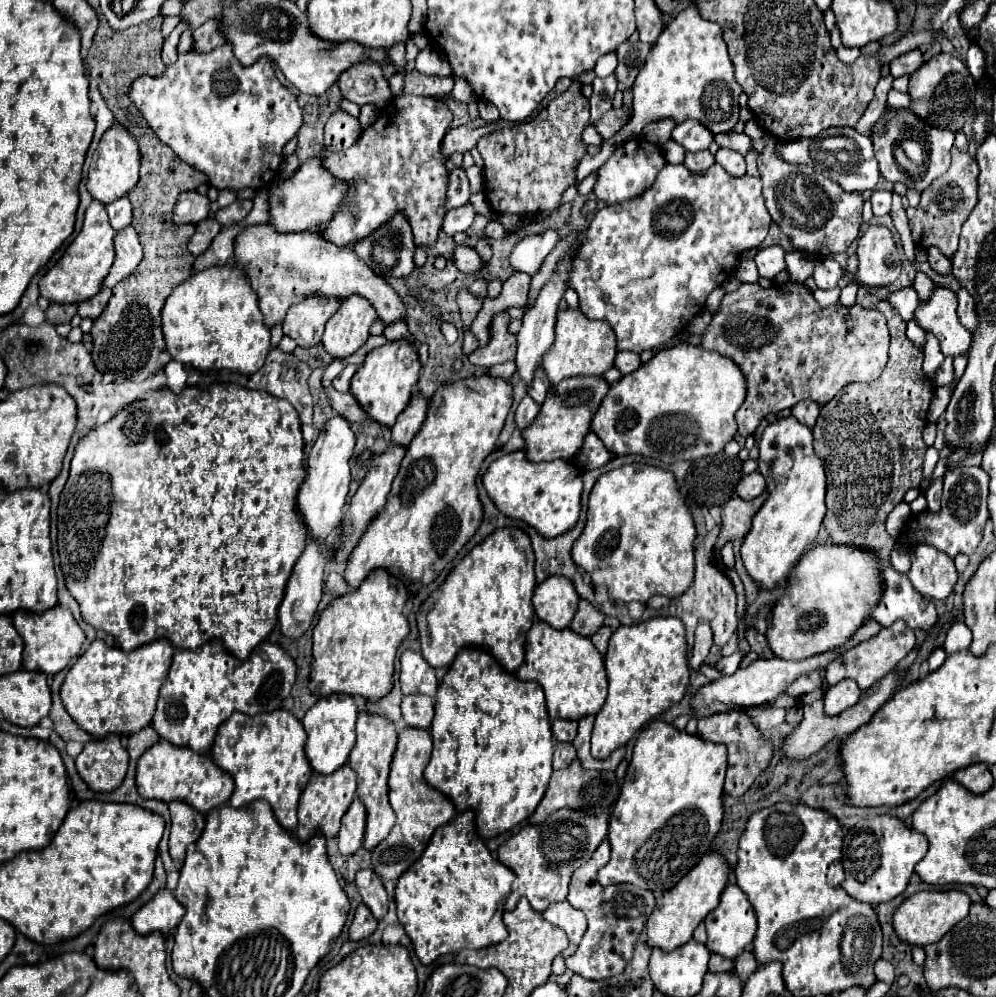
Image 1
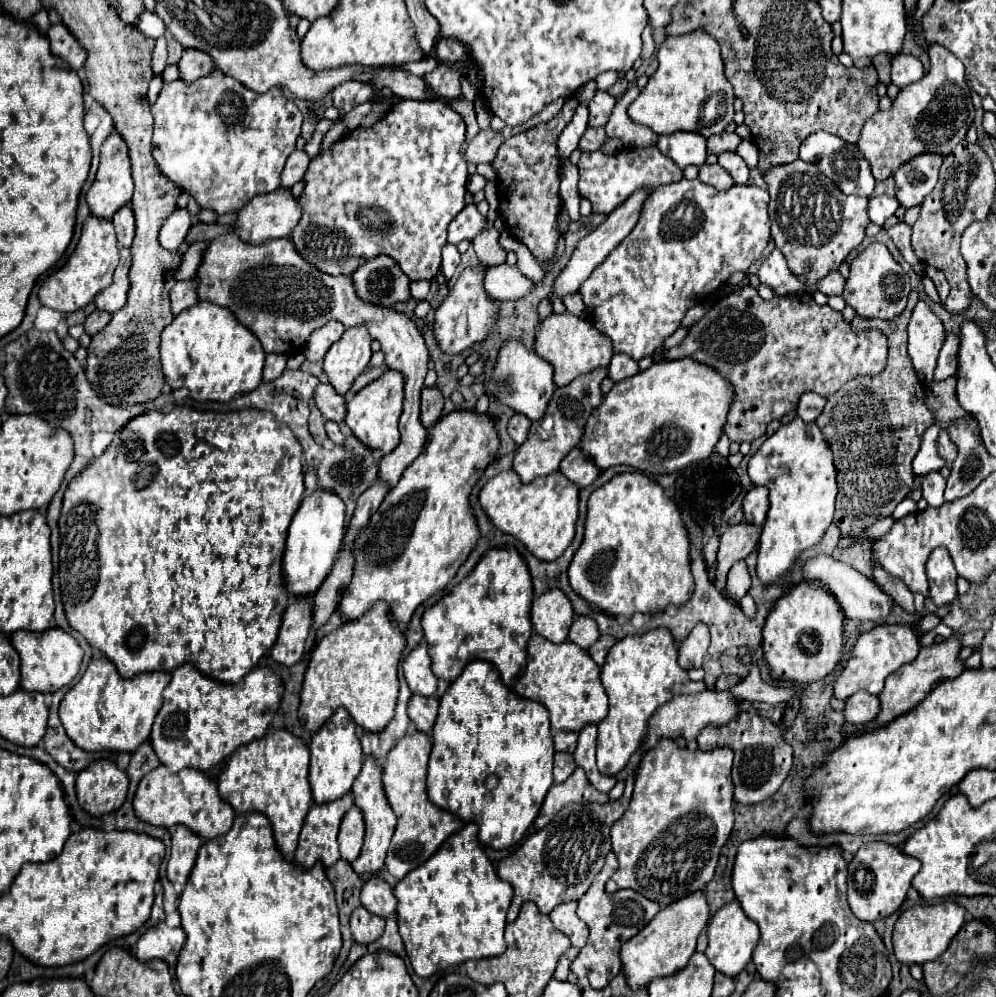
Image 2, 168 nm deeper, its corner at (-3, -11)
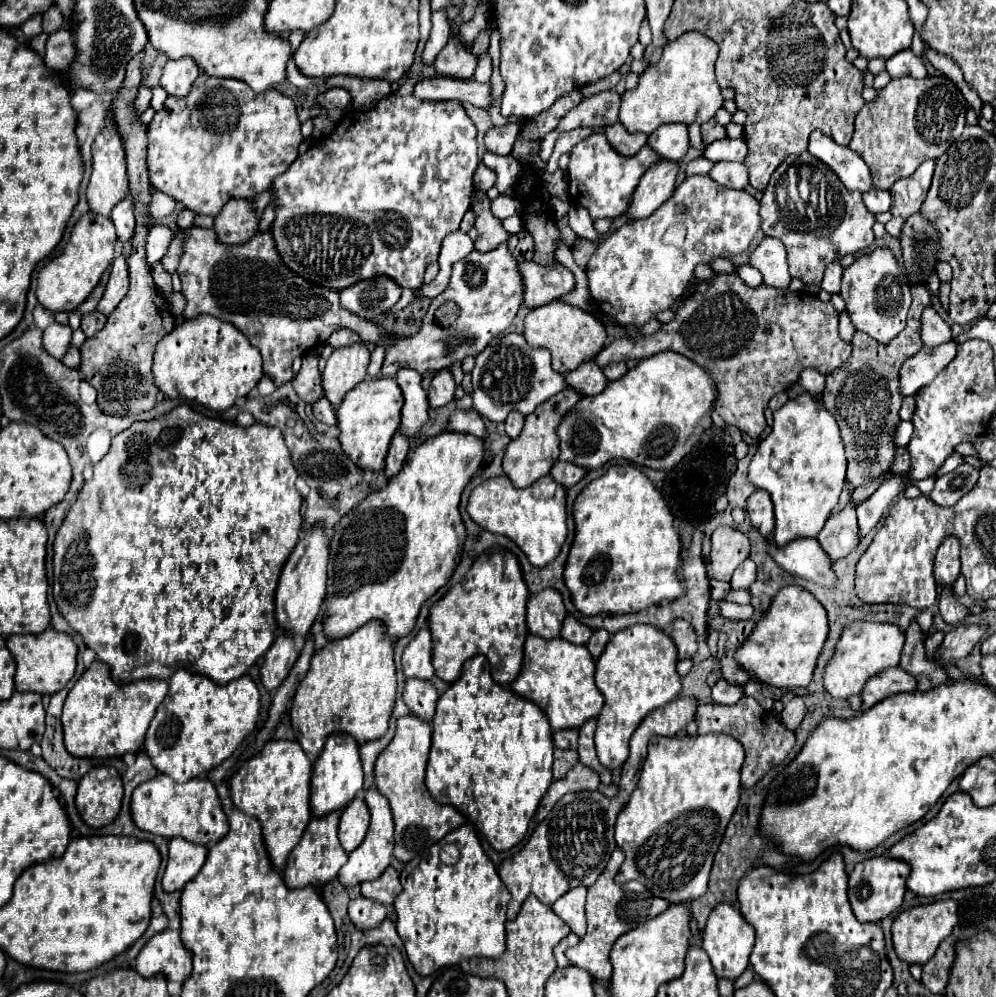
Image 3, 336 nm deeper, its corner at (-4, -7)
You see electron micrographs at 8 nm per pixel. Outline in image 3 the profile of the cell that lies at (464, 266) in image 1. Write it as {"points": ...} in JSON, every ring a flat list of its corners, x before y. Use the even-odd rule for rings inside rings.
{"points":[[534,261,522,263,520,273,524,277,524,305,528,309,540,307,574,289,574,275,560,261,538,265]]}

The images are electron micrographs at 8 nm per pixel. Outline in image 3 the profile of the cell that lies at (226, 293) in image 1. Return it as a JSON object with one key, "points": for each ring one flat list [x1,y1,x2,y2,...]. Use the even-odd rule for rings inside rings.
{"points":[[212,315,184,321,166,335,154,353,154,385,168,399,196,401,214,411,226,411,238,397,246,397,262,379,262,359,256,347,230,323]]}

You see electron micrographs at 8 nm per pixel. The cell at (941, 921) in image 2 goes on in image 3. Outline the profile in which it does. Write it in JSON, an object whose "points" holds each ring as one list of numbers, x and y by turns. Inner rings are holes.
{"points":[[940,899,930,905,920,905,920,907,902,911,892,923,894,951,902,961,910,965,914,963,924,965,936,953,936,947,952,933,956,923,958,923,958,903,954,899]]}

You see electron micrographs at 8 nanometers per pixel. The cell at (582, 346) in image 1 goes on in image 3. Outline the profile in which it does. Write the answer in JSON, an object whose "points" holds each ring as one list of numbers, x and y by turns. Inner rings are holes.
{"points":[[562,299,532,309,524,319,524,337,530,347,546,347,552,353,552,369,562,375,566,371,578,369,586,359,596,357,598,351,606,345,604,325,588,311,568,305]]}

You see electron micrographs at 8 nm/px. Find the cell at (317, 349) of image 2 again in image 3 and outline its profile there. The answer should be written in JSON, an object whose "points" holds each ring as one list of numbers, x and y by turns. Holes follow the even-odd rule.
{"points":[[340,329,336,333,330,335,328,343,336,349,336,347,346,347,346,345,354,345,354,343,364,343,354,331,348,331,348,329]]}

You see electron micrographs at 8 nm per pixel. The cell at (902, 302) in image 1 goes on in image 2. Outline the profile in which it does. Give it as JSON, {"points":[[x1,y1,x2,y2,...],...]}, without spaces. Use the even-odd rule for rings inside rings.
{"points":[[917,301,911,321,907,325,907,333,909,333,909,355,913,359,915,371,921,381,929,383,933,379,939,349,945,341,945,329,941,325,941,319,931,313,925,301]]}

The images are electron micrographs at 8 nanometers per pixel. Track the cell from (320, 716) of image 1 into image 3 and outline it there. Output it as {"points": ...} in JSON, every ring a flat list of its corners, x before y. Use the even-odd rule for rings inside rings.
{"points":[[332,735,326,741,324,751,314,763,312,773,312,789,310,789,310,807,314,817,322,817,332,811,344,809,356,793,362,789,362,767,360,767,360,755,358,745,350,735]]}

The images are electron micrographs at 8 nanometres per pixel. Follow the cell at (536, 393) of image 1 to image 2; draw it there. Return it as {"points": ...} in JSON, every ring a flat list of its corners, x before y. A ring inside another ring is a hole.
{"points":[[509,339,499,351,499,361,489,381,489,395,495,395,503,405,509,405,517,413,527,415,531,421,539,421,545,415,553,391,555,383,551,365,541,357,537,357,535,351,527,351,521,343]]}

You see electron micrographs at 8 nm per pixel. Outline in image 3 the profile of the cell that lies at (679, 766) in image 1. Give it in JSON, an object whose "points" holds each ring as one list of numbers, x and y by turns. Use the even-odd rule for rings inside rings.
{"points":[[684,735,684,737,652,737,650,745,648,745,648,757,642,765,642,773,638,779,638,785,630,797,630,801,624,805,624,809,620,811,618,819,616,819,616,843,618,847,626,853,626,859,616,875,616,883,626,883,626,881,640,881,644,887,648,887,656,897,662,897,670,903,688,903,692,899,698,899,700,895,706,893,708,889,708,875,710,875,710,867,712,867,712,859,718,851,718,845,722,841,722,835,726,831,726,825,730,821,730,817,736,811,736,805,740,801,740,767,744,763,744,747,732,739,730,735]]}

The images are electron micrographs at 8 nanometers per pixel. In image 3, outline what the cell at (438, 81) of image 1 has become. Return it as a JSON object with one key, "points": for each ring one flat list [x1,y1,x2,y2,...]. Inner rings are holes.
{"points":[[450,31,448,43,438,53,434,69,438,71,438,75,444,75,444,77,472,79,476,63,478,63,478,57,472,55,470,47,466,47,466,43,458,39,456,31]]}

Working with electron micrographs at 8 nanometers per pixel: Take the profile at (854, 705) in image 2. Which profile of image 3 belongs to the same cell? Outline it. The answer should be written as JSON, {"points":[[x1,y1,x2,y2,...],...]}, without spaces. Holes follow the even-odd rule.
{"points":[[890,667,888,671,874,675,872,679,868,679,864,691,862,691,862,711,870,709,872,705,876,705,878,701,896,695,896,693,906,693,906,691,916,691,918,681,908,675,902,667]]}

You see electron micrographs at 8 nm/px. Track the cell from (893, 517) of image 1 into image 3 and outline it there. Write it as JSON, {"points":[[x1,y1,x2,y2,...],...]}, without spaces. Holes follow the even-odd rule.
{"points":[[848,503,838,515,832,515,826,521,824,529,818,533,818,543,832,561,846,557,858,545,858,523,854,503]]}

